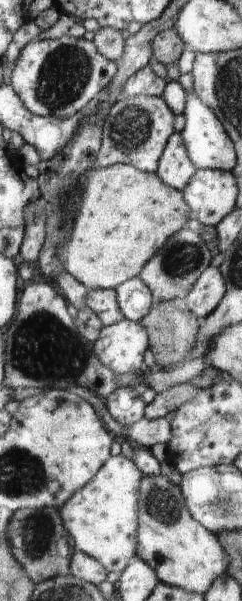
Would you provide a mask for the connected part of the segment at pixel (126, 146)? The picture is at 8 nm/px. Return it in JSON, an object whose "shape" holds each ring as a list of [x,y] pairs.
{"shape":[[[135,96],[114,103],[102,124],[101,145],[97,166],[108,168],[116,163],[135,166],[141,171],[156,173],[159,158],[174,128],[174,112],[163,98]]]}

